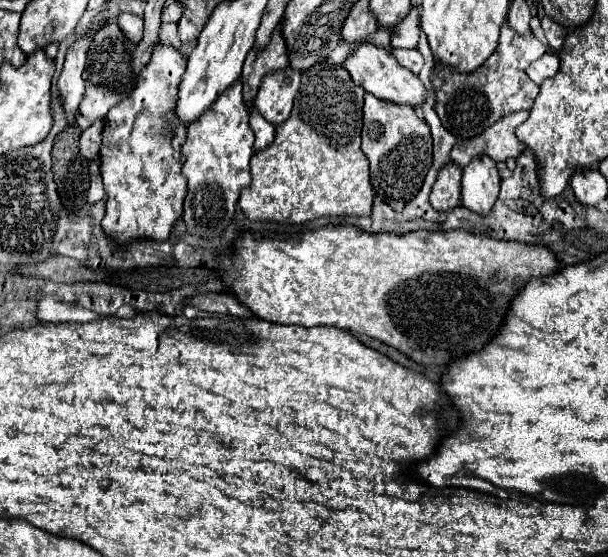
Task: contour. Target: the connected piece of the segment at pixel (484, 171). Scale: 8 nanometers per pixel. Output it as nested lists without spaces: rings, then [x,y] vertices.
[[[488,155],[472,159],[462,169],[462,205],[474,213],[488,215],[498,199],[500,175],[496,161]]]

